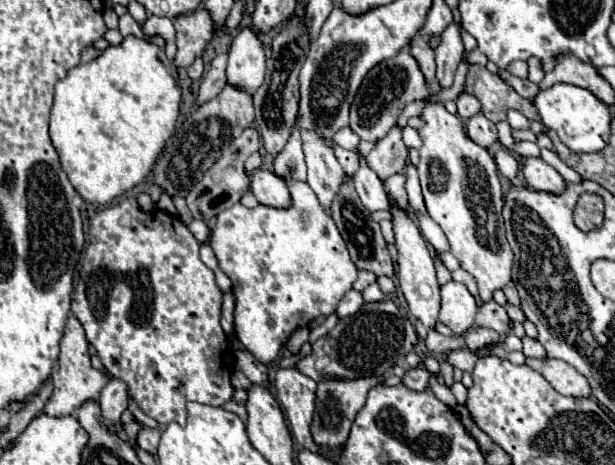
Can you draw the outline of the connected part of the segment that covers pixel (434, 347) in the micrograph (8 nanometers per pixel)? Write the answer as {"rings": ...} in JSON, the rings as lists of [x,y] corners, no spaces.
{"rings":[[[429,331],[427,337],[425,337],[425,345],[431,353],[449,353],[449,351],[455,351],[455,349],[463,349],[465,337],[463,335],[445,337],[445,335],[439,335],[437,331]]]}

